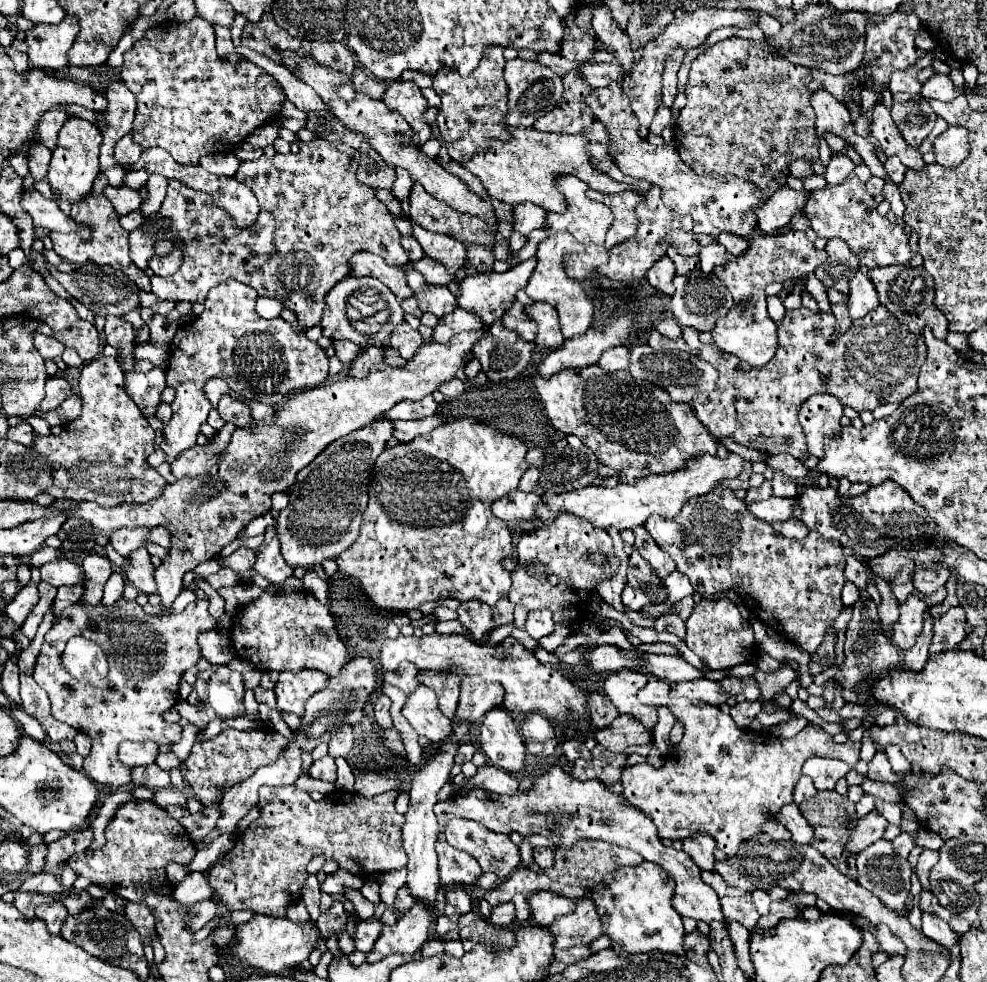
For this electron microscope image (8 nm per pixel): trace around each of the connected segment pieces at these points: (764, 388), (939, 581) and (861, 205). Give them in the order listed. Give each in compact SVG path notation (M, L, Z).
M878 306L866 318L854 320L852 328L832 344L832 314L812 312L808 308L788 310L778 326L776 356L762 368L750 368L714 344L694 350L692 354L712 364L720 376L712 392L694 396L692 406L700 422L718 440L730 436L746 448L764 454L790 454L802 462L810 456L806 452L804 432L796 420L802 402L812 394L832 394L844 406L858 412L874 410L886 402L902 402L918 388L918 372L926 360L922 336L926 326L936 338L946 339L948 320L937 308L927 308L922 314L892 314L884 306Z
M942 566L916 570L914 572L914 588L924 592L924 594L932 594L934 590L938 590L948 580L948 576L950 576L950 572Z
M852 174L838 186L826 186L822 190L814 190L808 196L803 214L810 220L810 226L820 238L844 240L850 250L860 258L860 266L878 268L890 264L908 264L910 246L908 236L902 226L892 224L886 216L880 216L876 210L876 200L866 192L866 186Z

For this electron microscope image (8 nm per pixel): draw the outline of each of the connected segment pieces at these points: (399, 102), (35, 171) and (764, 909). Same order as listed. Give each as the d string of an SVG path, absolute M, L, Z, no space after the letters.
M390 82L382 100L388 108L400 112L404 120L412 126L412 130L416 132L412 140L416 144L424 144L426 140L430 140L430 126L422 120L422 114L428 110L428 102L414 82Z
M40 142L24 144L24 152L28 152L28 166L30 166L32 178L36 178L36 180L38 178L46 178L52 152L44 144L40 144Z
M754 890L754 892L752 892L752 902L754 902L754 906L756 906L756 910L758 910L760 916L768 914L768 906L770 906L770 896L768 896L768 892L764 892L764 890Z

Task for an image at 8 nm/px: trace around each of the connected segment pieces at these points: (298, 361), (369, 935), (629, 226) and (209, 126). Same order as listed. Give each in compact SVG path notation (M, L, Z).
M228 280L210 290L204 312L192 324L178 328L166 370L166 384L176 390L176 398L172 402L172 418L164 424L164 440L160 446L168 464L196 444L200 424L206 422L212 408L202 390L208 378L222 378L236 394L268 406L288 400L298 390L326 382L328 356L324 350L280 316L272 320L260 318L254 310L256 298L254 288Z
M372 918L372 920L362 920L356 924L356 932L354 932L354 948L360 950L360 952L370 952L372 950L372 944L378 940L380 936L380 928L382 928L382 922Z
M590 188L586 194L590 200L606 204L614 214L614 222L606 234L606 248L612 248L612 246L616 246L636 234L638 220L636 220L634 208L642 200L640 194L636 194L632 190L618 192L618 194L604 194L604 192L596 192Z
M194 18L192 22L164 22L144 32L144 36L124 54L122 66L122 82L134 92L138 100L138 110L134 118L132 136L144 150L146 148L164 148L178 164L198 164L202 156L228 152L230 144L244 142L256 128L274 120L282 102L286 100L284 90L278 82L266 74L262 68L252 62L240 60L238 64L230 64L216 54L214 46L214 28L202 20Z

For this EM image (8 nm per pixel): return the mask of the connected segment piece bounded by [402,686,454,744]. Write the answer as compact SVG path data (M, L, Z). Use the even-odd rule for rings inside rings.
M418 686L408 696L402 714L420 736L426 736L434 744L448 740L454 732L450 720L438 710L436 694L426 686Z

